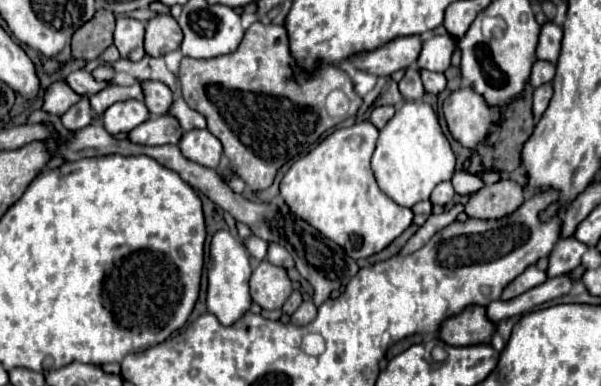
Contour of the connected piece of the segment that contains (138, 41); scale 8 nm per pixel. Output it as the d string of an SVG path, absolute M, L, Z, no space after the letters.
M118 18L114 44L118 46L122 58L142 60L144 58L144 22L134 18Z

